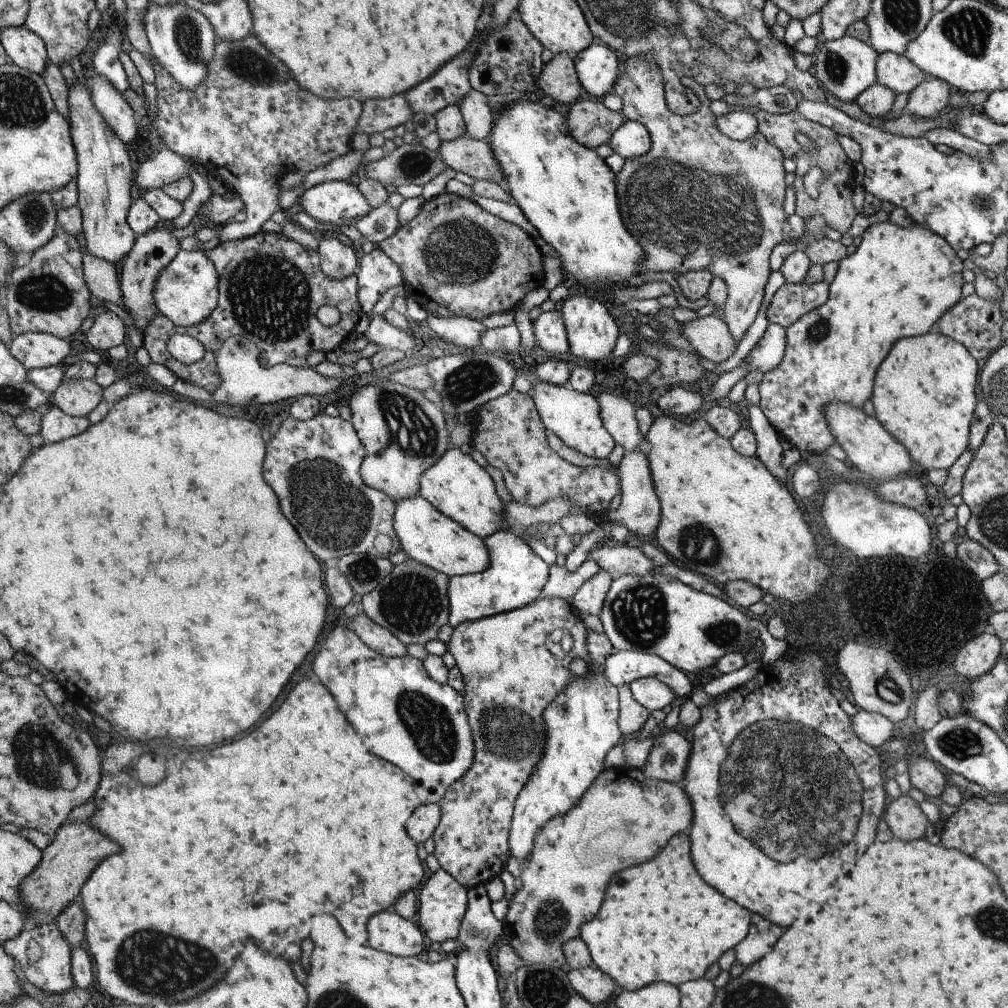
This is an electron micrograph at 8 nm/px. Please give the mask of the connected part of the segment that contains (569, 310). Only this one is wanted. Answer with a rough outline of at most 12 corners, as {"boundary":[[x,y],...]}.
{"boundary":[[572,296],[560,309],[570,353],[610,358],[620,328],[600,300]]}

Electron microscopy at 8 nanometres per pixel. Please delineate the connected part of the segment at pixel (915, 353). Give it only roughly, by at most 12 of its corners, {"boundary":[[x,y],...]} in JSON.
{"boundary":[[933,329],[880,364],[876,419],[924,470],[967,450],[981,363]]}

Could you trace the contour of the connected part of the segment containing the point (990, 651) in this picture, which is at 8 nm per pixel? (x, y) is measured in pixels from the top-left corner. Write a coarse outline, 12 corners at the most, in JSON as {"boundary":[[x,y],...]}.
{"boundary":[[991,632],[962,645],[957,678],[988,674],[1003,643]]}

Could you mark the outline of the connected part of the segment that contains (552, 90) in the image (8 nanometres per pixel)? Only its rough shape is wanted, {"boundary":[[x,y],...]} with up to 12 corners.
{"boundary":[[559,53],[540,72],[539,89],[574,105],[582,86],[573,56]]}

